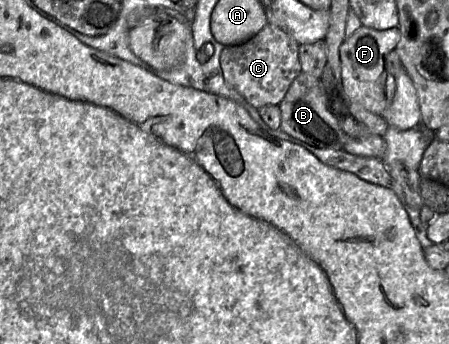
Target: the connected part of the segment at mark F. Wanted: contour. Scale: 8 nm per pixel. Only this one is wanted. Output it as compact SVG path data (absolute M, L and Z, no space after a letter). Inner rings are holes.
M362 26L339 49L341 78L344 92L365 110L381 116L390 106L395 96L396 82L394 75L386 68L387 54L396 49L400 40L398 28L376 30Z

